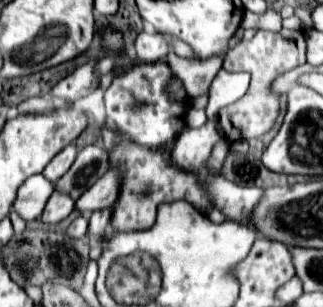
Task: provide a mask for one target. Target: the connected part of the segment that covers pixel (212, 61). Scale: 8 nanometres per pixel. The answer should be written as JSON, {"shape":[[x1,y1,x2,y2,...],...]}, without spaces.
{"shape":[[170,52,170,56,166,56,166,62,184,84,188,96,196,98,208,90,214,74,222,68,224,56,212,56,206,60,186,60]]}

